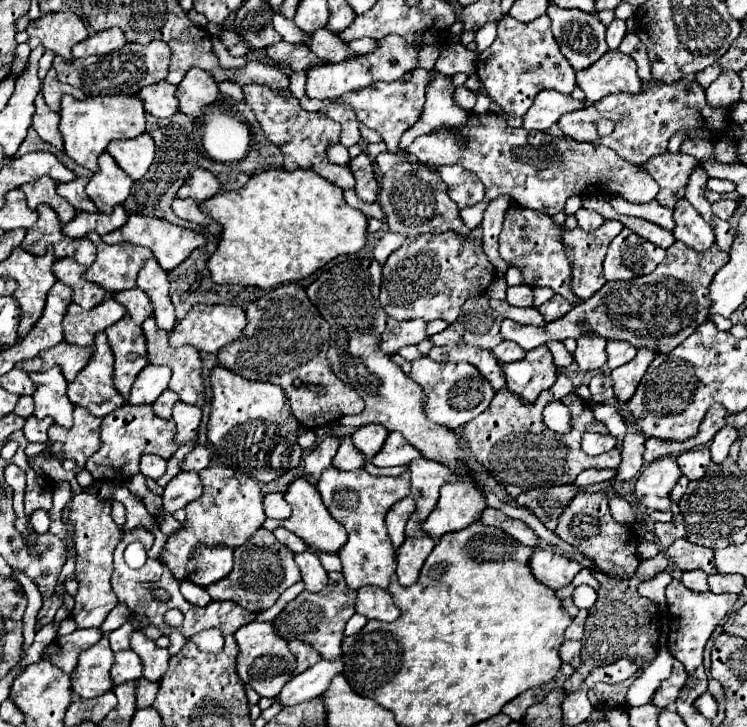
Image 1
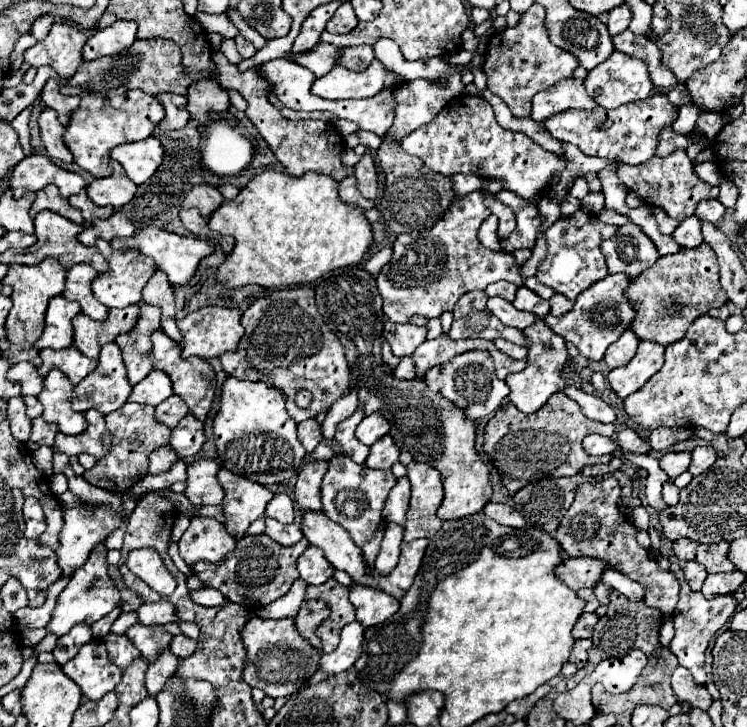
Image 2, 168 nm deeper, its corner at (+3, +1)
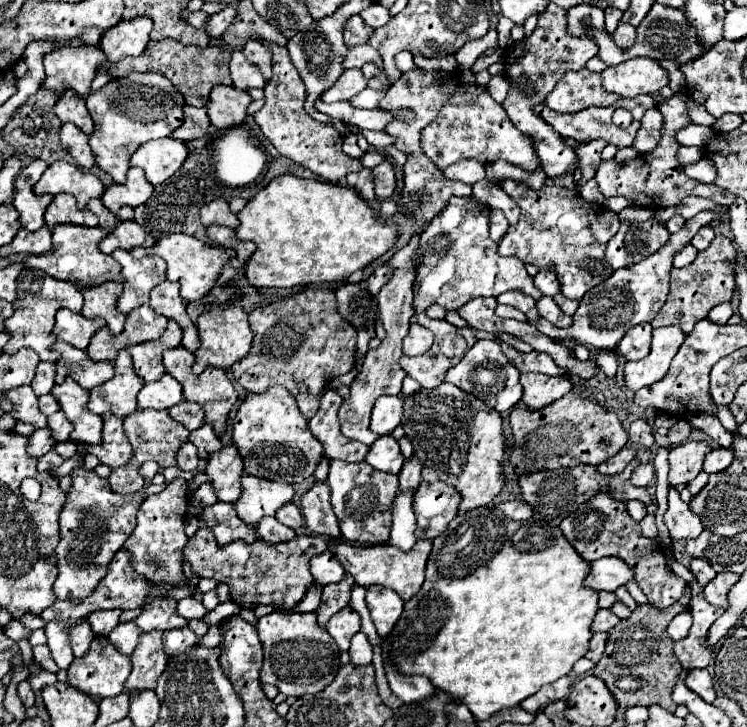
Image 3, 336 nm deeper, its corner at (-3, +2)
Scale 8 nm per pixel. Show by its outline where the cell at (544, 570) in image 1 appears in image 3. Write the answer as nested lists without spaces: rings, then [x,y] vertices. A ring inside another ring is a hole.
[[[601,558],[591,562],[591,574],[585,578],[585,586],[593,590],[615,592],[619,586],[633,580],[633,570],[619,558]]]

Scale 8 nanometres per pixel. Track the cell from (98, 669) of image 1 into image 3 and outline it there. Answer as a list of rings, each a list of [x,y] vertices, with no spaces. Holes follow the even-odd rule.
[[[95,636],[89,652],[85,656],[73,660],[73,664],[69,668],[69,684],[93,698],[111,698],[111,696],[117,696],[123,692],[123,686],[125,686],[125,680],[129,678],[129,674],[131,674],[131,658],[121,654],[109,642],[109,638]]]

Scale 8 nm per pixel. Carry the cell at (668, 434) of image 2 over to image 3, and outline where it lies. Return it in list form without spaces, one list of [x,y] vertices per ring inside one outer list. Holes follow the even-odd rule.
[[[679,420],[679,422],[669,430],[667,440],[669,440],[671,446],[677,446],[677,444],[687,442],[687,440],[689,440],[689,434],[691,434],[691,426],[689,426],[689,422],[687,422],[687,420]]]

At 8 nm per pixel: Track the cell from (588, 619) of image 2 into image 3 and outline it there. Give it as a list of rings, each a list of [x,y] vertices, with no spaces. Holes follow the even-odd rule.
[[[599,610],[595,620],[593,620],[593,626],[591,630],[593,632],[609,632],[613,626],[617,626],[621,620],[611,612],[611,610]]]

